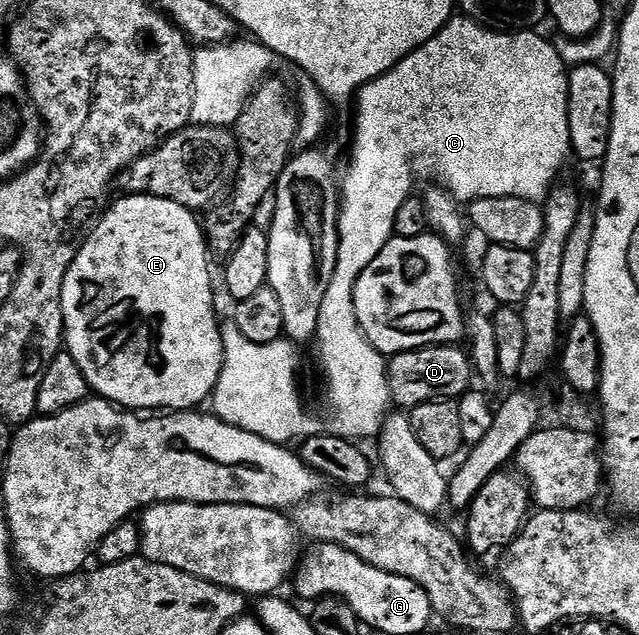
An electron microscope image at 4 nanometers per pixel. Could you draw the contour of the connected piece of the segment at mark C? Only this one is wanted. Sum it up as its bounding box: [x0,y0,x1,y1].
[313,16,573,440]

